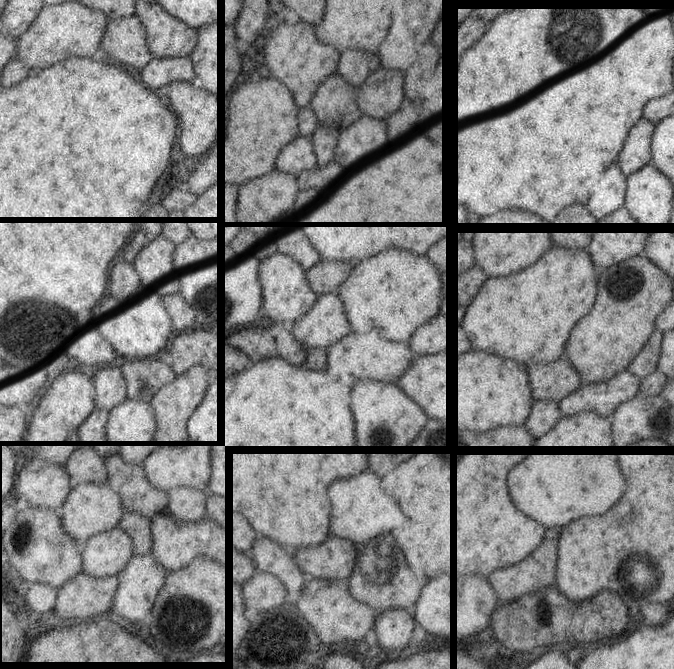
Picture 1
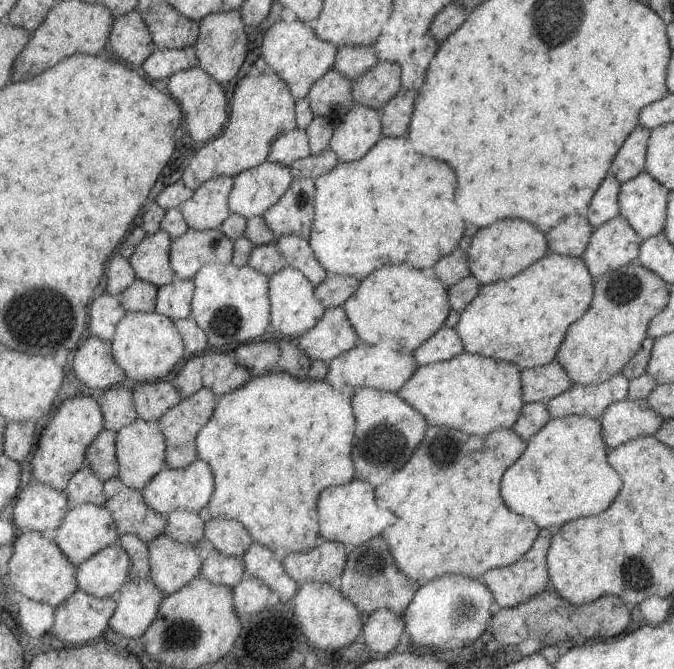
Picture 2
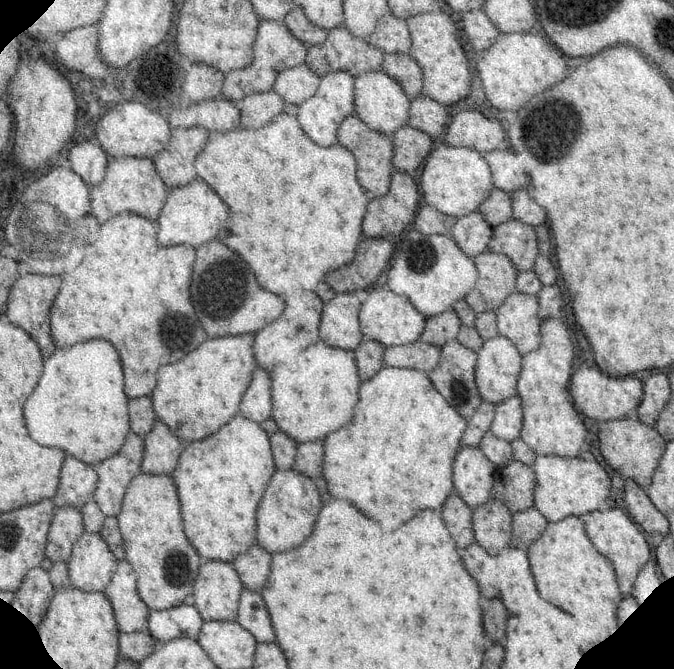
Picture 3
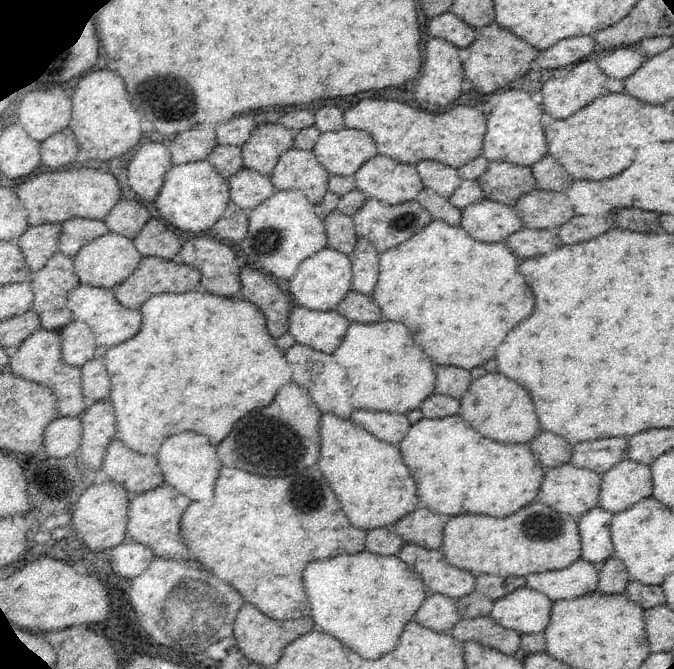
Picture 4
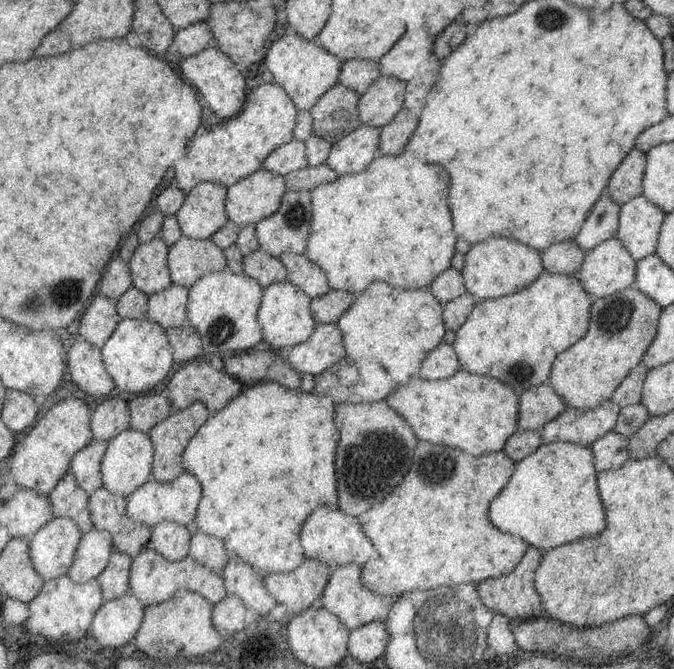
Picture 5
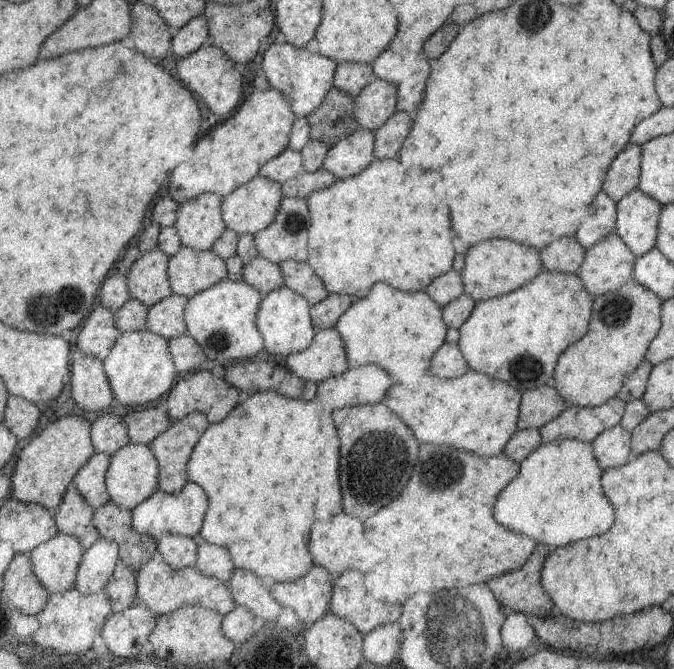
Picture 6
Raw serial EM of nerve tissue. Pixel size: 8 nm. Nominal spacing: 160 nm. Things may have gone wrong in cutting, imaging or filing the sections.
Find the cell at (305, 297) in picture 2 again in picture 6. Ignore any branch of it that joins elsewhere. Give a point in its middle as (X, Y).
(284, 319)

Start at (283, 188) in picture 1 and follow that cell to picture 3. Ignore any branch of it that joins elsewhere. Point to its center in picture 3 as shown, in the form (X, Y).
(498, 367)

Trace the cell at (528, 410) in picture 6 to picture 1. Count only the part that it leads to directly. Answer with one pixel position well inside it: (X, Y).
(553, 382)

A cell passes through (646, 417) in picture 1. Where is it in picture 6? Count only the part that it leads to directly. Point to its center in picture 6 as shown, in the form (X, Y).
(612, 449)

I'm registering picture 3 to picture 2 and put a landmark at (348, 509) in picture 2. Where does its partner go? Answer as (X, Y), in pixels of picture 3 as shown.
(200, 226)

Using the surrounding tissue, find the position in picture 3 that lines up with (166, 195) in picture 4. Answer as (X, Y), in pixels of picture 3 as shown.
(452, 146)

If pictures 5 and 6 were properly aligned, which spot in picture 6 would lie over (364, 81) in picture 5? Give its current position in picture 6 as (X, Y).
(355, 80)

